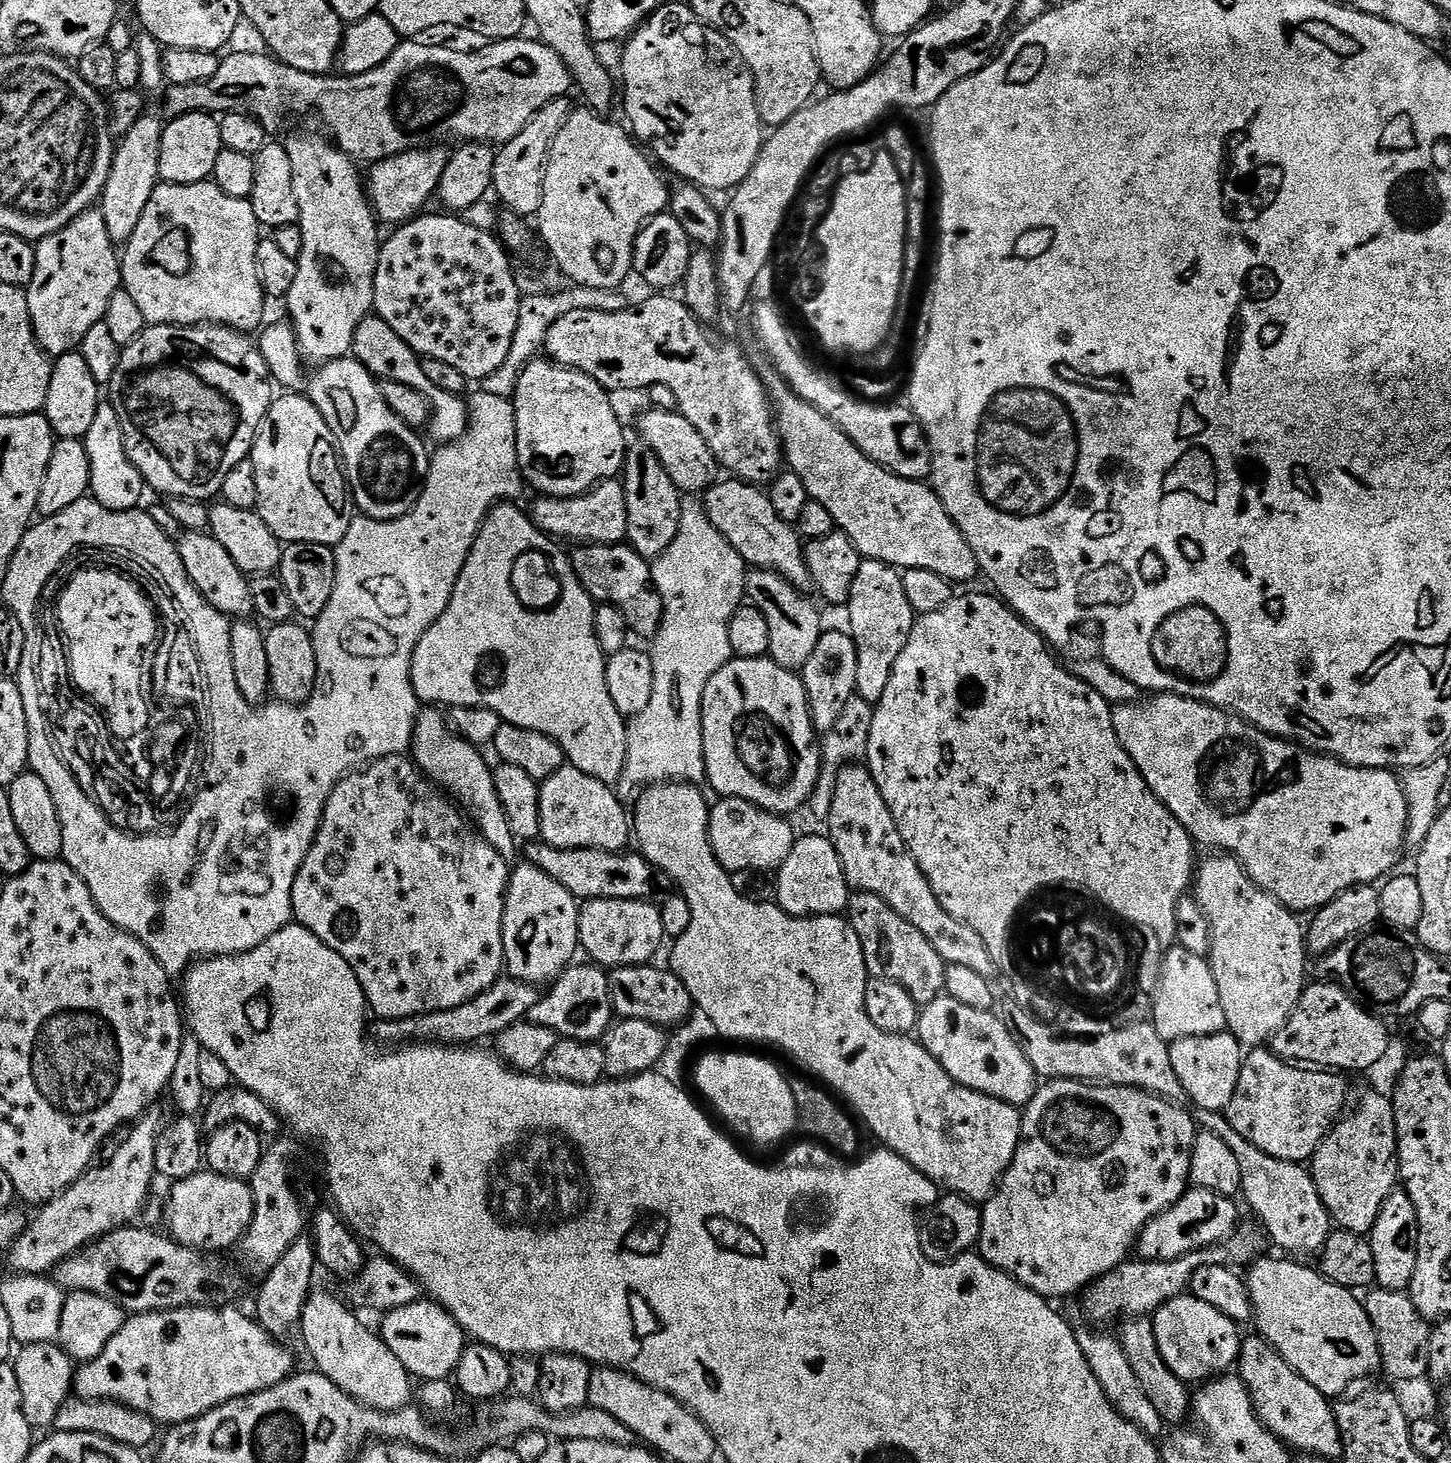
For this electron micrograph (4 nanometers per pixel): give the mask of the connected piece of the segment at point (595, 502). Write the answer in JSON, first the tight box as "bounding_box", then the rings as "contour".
{"bounding_box":[530,479,628,545],"contour":[[[619,479],[603,480],[580,496],[560,499],[541,495],[530,507],[534,526],[557,541],[573,540],[573,545],[622,544],[628,538],[628,515],[626,514],[626,494]]]}

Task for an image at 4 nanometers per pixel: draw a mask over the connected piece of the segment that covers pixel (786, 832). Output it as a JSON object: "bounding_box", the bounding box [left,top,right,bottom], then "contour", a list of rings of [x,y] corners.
{"bounding_box":[708,798,797,874],"contour":[[[720,798],[711,805],[708,814],[708,834],[712,852],[729,874],[738,870],[772,872],[786,862],[786,854],[795,846],[797,833],[792,833],[789,821],[774,812],[767,812],[745,800]]]}

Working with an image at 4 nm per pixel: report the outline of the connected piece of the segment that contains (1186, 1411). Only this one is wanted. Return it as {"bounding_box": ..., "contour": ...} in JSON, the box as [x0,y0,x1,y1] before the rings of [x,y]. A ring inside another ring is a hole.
{"bounding_box":[1118,1316,1190,1426],"contour":[[[1133,1316],[1119,1325],[1118,1339],[1122,1354],[1126,1354],[1126,1362],[1130,1362],[1130,1370],[1134,1370],[1134,1378],[1138,1378],[1140,1393],[1158,1410],[1161,1421],[1168,1426],[1180,1426],[1190,1416],[1190,1388],[1166,1366],[1166,1358],[1162,1358],[1162,1350],[1158,1350],[1158,1338],[1154,1334],[1152,1320],[1148,1316]]]}

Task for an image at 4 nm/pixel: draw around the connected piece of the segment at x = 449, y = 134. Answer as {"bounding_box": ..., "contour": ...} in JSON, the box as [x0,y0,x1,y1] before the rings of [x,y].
{"bounding_box":[163,38,574,165],"contour":[[[536,38],[524,39],[488,42],[483,45],[485,48],[480,48],[477,52],[455,52],[452,48],[439,48],[436,44],[402,42],[382,66],[357,76],[315,76],[302,70],[294,70],[263,51],[229,51],[229,56],[225,55],[221,59],[214,78],[206,82],[168,84],[163,93],[163,115],[168,120],[173,120],[182,114],[195,112],[244,112],[258,121],[265,132],[275,134],[291,116],[317,112],[324,119],[325,126],[332,131],[330,136],[336,147],[345,152],[353,162],[368,160],[369,165],[403,152],[413,152],[416,148],[440,146],[448,142],[444,140],[457,139],[456,141],[470,144],[503,146],[510,143],[527,126],[530,118],[534,118],[534,114],[538,114],[538,110],[542,110],[546,102],[568,96],[574,88],[566,62],[562,62],[562,58],[558,58],[558,54],[554,54],[550,46]]]}

